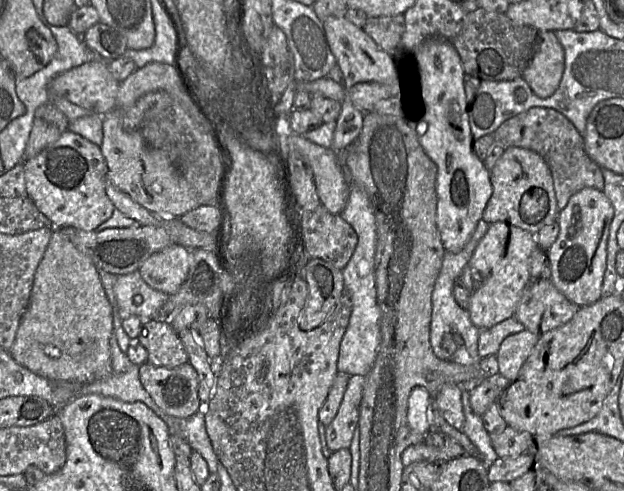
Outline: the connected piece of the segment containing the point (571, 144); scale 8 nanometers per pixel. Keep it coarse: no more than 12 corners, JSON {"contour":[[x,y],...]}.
{"contour":[[532,107],[493,133],[504,149],[537,152],[559,210],[578,191],[604,191],[601,167],[560,112]]}

